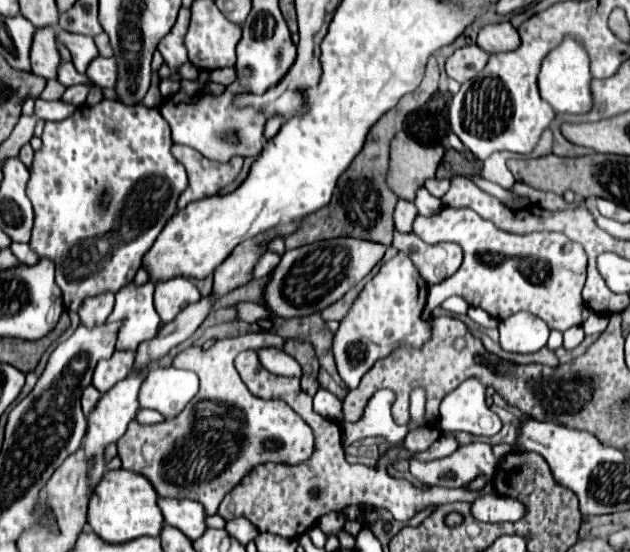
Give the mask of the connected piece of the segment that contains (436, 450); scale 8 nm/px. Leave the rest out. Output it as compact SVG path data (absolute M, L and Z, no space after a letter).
M439 436L431 448L427 448L427 452L419 452L415 454L417 460L435 460L435 458L445 458L451 456L455 450L459 448L459 442L455 440L455 436Z

